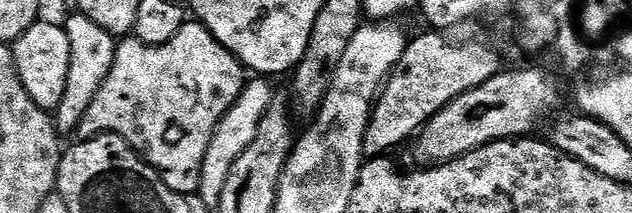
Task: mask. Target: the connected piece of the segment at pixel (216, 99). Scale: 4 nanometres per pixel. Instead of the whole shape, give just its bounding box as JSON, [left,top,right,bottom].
[76,19,248,195]

